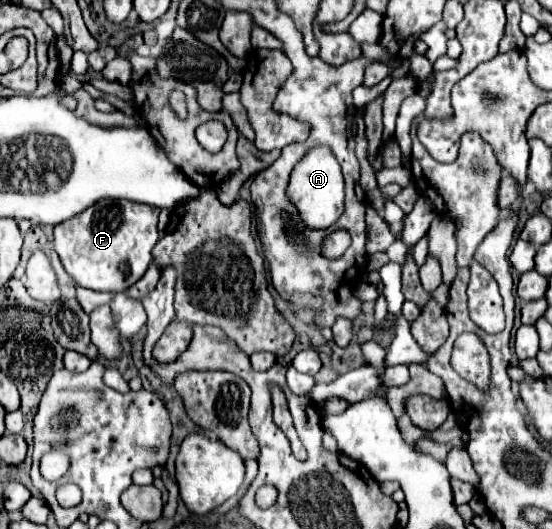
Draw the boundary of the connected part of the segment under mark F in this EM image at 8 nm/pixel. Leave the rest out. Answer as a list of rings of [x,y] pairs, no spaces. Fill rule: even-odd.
[[[103,199],[67,223],[55,225],[55,251],[77,285],[109,293],[127,291],[153,261],[151,251],[159,241],[157,217],[155,207],[127,199]]]

